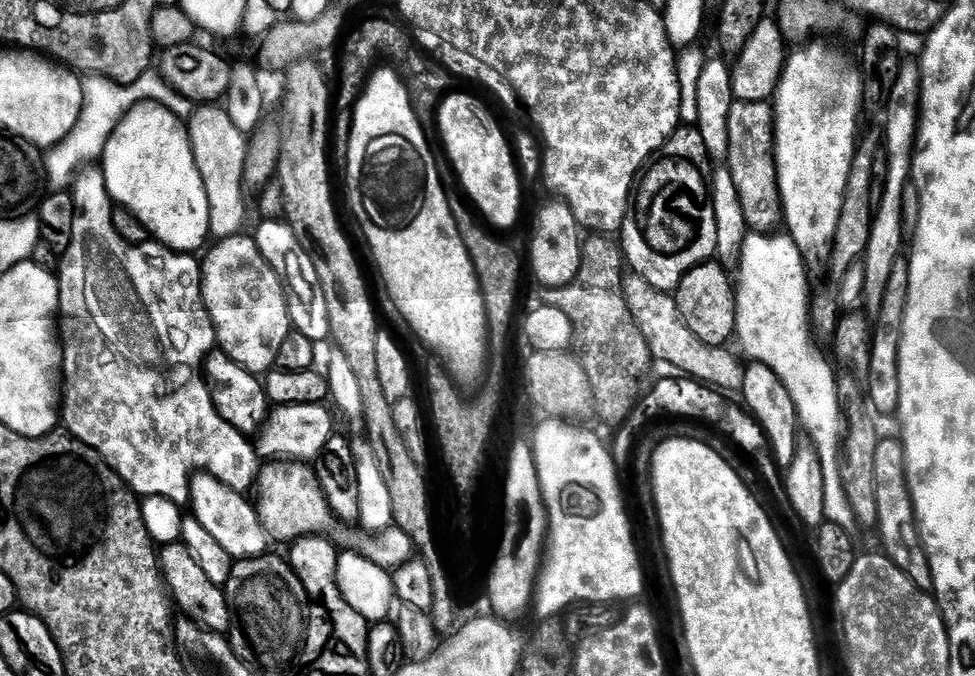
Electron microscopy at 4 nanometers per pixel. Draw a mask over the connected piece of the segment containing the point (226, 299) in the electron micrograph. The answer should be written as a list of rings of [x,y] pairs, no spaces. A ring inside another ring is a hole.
[[[241,234],[223,241],[202,264],[204,304],[216,328],[216,338],[223,355],[248,372],[267,374],[276,368],[278,350],[294,331],[292,316],[284,316],[288,293],[280,296],[285,286],[275,268],[266,262],[251,235]]]

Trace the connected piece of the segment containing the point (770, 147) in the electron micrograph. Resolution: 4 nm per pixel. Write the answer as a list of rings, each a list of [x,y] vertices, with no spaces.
[[[736,100],[729,112],[729,142],[726,163],[732,172],[734,186],[749,229],[767,233],[782,220],[780,183],[776,173],[776,118],[767,100],[742,102]]]

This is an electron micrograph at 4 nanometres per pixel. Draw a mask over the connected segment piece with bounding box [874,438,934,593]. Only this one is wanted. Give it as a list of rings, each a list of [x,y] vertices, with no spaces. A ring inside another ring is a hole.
[[[881,438],[878,450],[874,450],[874,479],[876,479],[878,522],[875,531],[880,532],[880,544],[883,555],[888,557],[918,590],[934,593],[934,574],[930,570],[930,558],[920,540],[920,526],[916,523],[916,511],[908,485],[906,454],[899,439]]]

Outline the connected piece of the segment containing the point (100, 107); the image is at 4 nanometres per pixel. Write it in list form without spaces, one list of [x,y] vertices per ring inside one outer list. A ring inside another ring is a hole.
[[[156,70],[142,74],[142,78],[138,78],[138,82],[133,84],[116,84],[104,76],[89,75],[83,77],[82,83],[84,109],[80,111],[80,118],[72,133],[55,145],[46,156],[46,180],[56,190],[67,189],[77,173],[92,164],[91,160],[99,161],[103,157],[106,142],[118,126],[118,122],[139,104],[162,104],[166,110],[170,110],[170,114],[181,118],[191,117],[194,112],[192,101],[169,88],[163,76]]]

